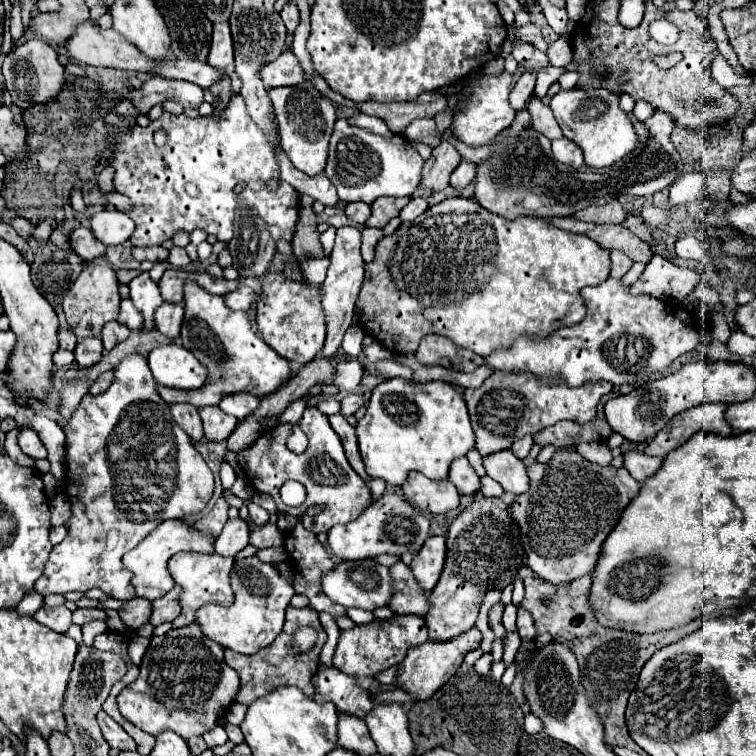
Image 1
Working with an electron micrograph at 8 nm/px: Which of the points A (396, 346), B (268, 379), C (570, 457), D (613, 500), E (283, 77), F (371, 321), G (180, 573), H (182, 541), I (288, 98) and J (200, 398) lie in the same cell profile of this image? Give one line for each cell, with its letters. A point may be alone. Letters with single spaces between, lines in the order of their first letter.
A F
B J
C D
E
G
H
I

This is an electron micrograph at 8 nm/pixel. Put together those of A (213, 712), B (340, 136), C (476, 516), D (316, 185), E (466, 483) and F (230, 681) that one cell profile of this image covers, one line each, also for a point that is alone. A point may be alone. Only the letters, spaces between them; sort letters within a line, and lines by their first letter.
A F
B
C
D
E

